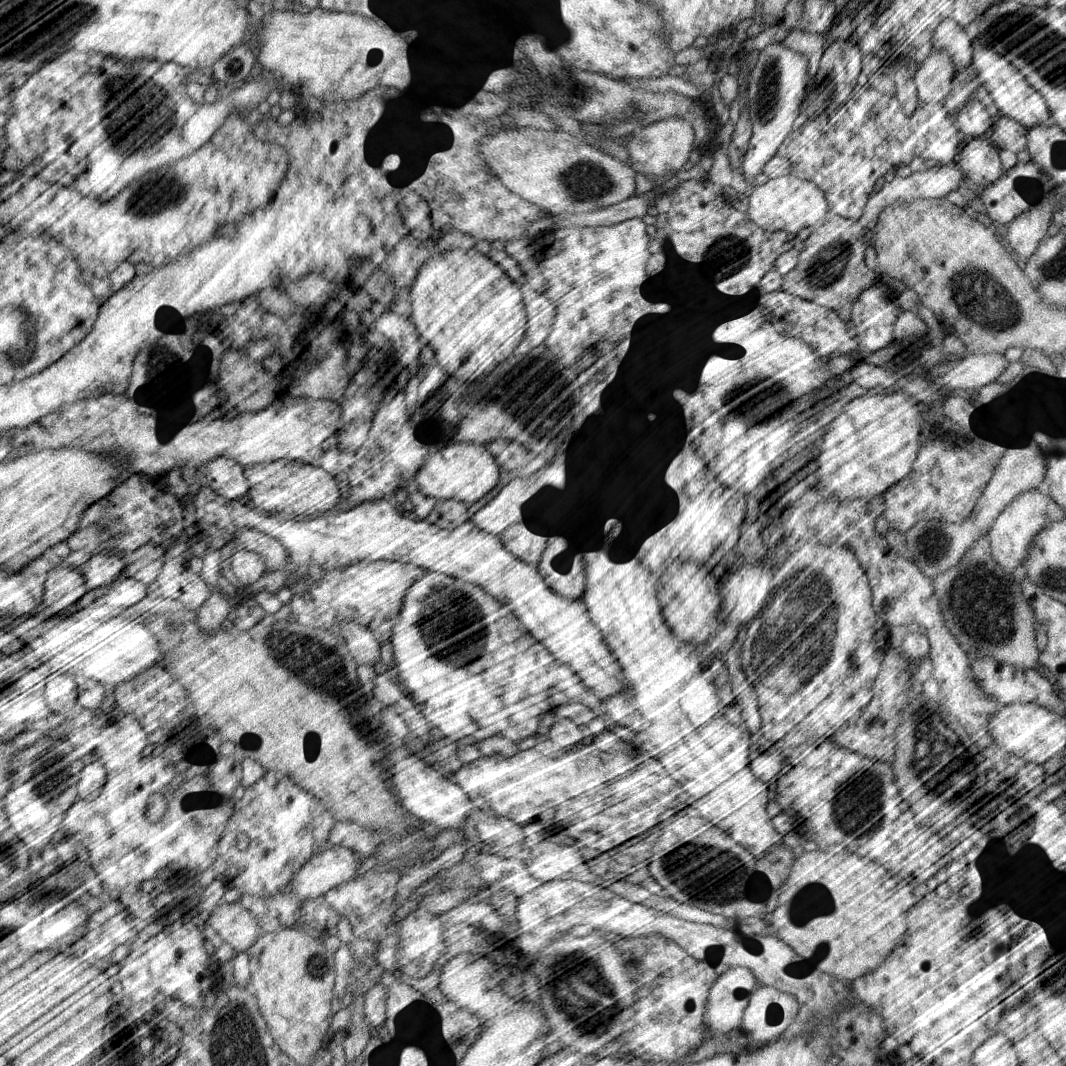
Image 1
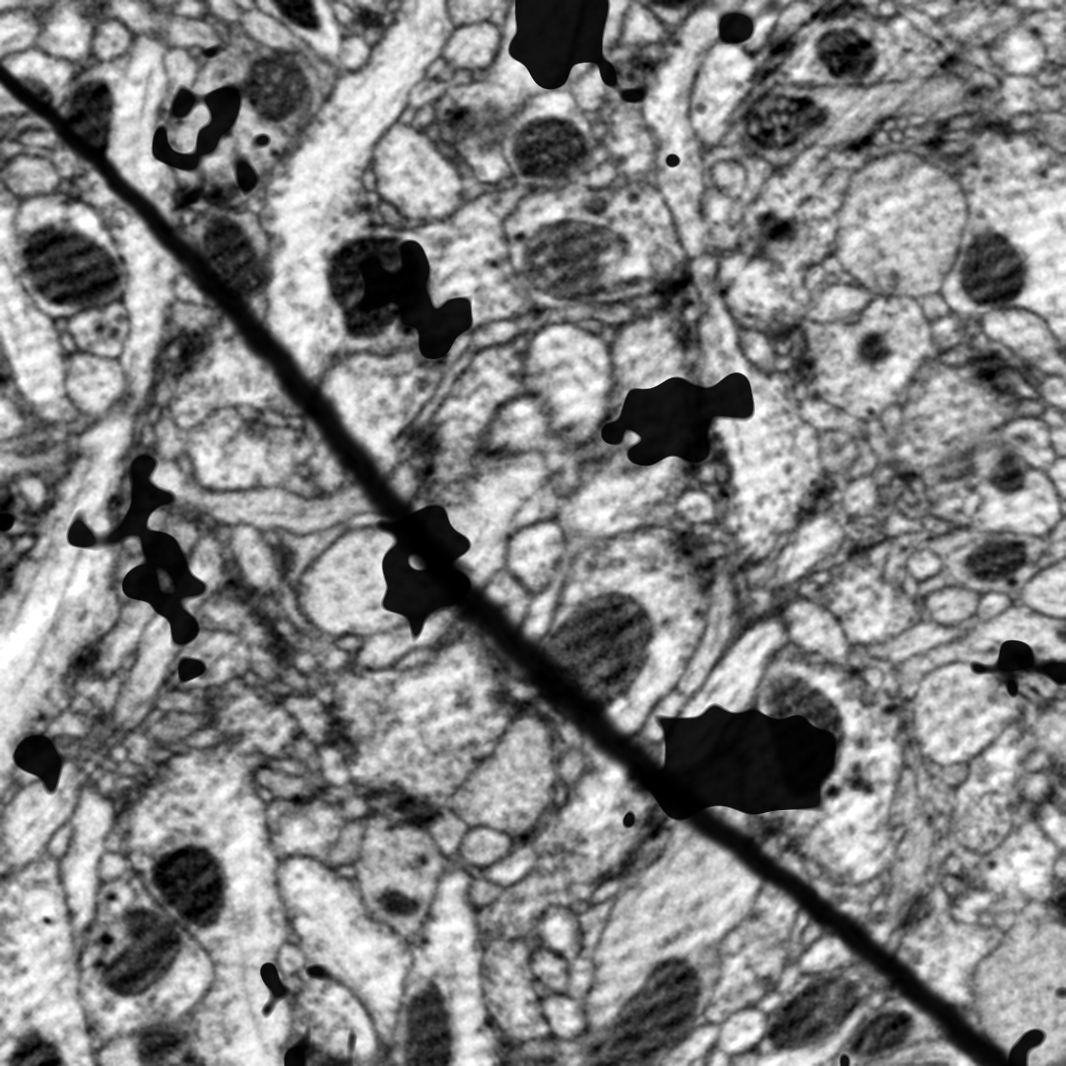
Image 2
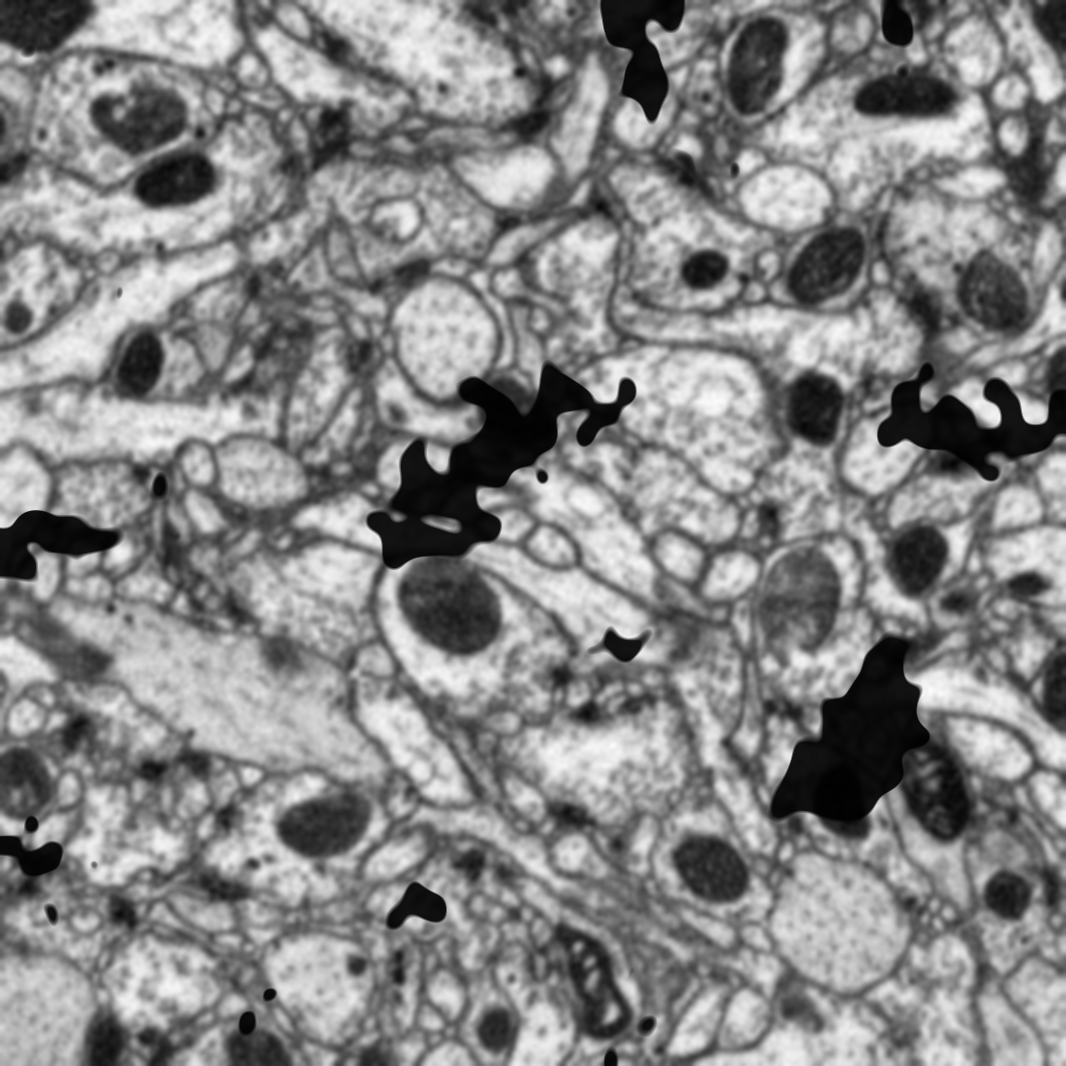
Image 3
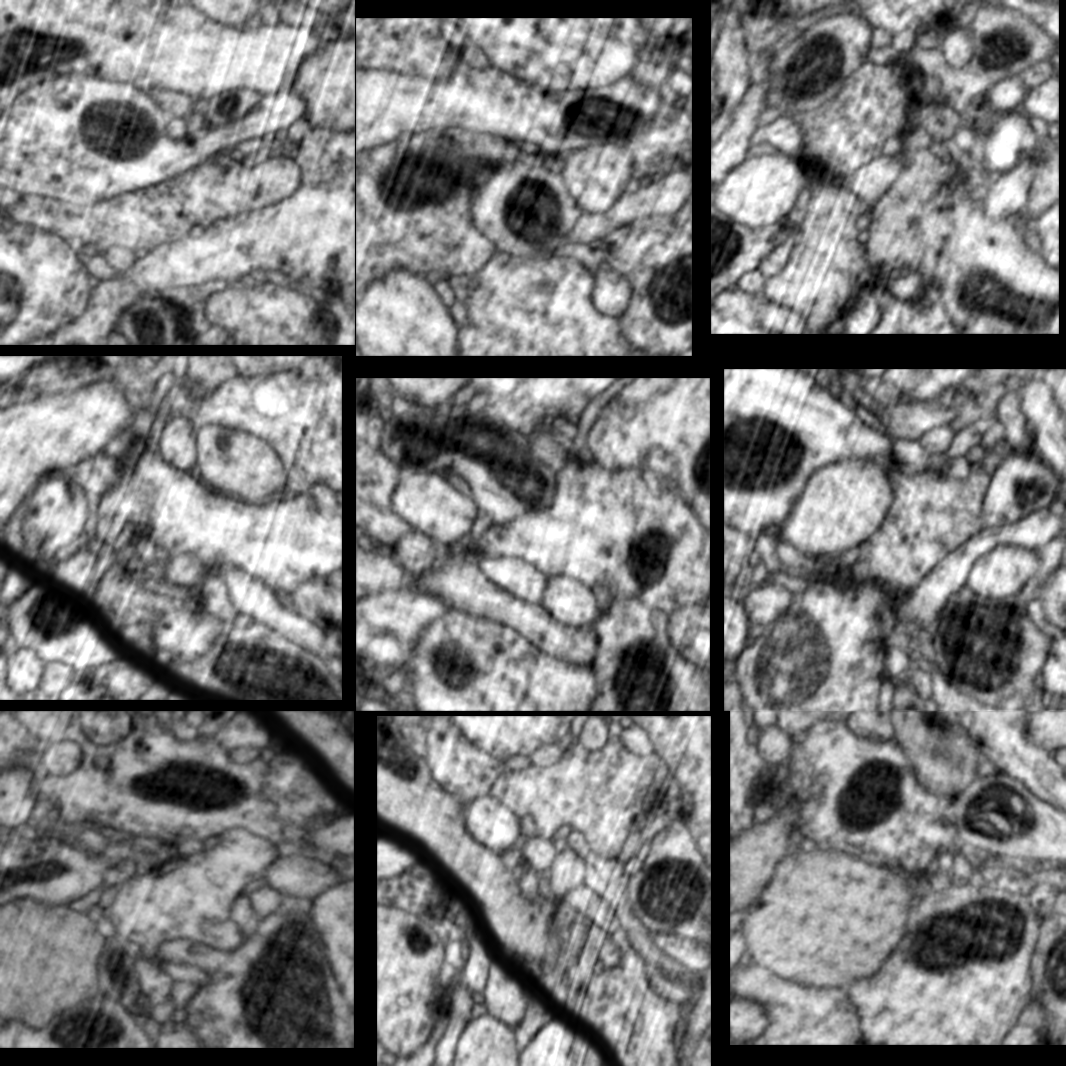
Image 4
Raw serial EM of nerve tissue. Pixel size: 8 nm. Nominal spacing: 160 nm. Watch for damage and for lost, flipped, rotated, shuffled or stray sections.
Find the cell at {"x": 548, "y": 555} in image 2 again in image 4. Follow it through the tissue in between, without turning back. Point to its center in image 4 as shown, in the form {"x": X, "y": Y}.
{"x": 570, "y": 603}

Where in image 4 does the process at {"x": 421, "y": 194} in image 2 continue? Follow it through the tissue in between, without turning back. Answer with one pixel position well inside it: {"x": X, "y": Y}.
{"x": 842, "y": 506}

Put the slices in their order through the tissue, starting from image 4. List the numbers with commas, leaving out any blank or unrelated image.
4, 1, 3, 2

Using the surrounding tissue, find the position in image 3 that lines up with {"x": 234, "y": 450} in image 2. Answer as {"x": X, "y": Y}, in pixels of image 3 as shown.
{"x": 591, "y": 228}

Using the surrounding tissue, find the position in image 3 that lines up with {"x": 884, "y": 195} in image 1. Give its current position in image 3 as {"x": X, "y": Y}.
{"x": 893, "y": 190}

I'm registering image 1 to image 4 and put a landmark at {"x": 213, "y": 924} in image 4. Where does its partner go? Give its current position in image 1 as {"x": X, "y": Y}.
{"x": 188, "y": 975}

